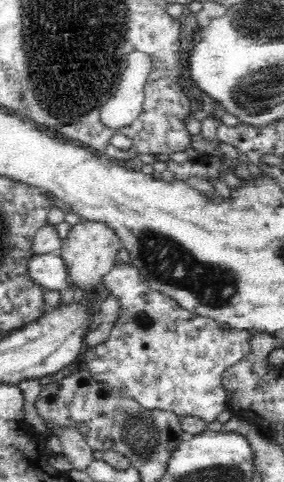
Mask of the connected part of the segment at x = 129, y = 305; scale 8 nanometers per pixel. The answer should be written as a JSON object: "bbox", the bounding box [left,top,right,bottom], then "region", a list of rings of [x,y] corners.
{"bbox":[84,260,251,422],"region":[[[121,260],[103,276],[101,285],[119,300],[120,309],[107,340],[86,352],[84,367],[93,378],[110,384],[149,411],[171,411],[180,417],[196,416],[205,422],[215,422],[217,416],[227,409],[228,398],[221,382],[223,372],[250,354],[251,331],[221,329],[219,321],[185,310],[171,297],[151,289],[138,268]]]}

